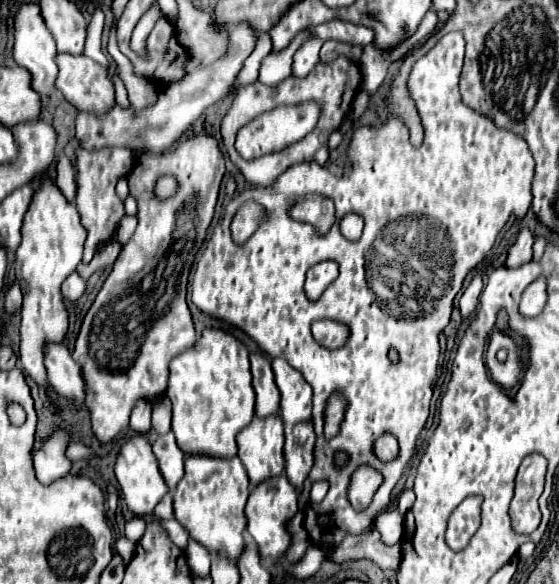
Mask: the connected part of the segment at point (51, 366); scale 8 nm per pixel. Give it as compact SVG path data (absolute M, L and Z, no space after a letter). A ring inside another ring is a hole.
M46 343L44 365L48 373L48 383L58 395L66 399L74 399L76 403L84 401L86 393L84 393L82 371L62 343L56 343L56 345Z

